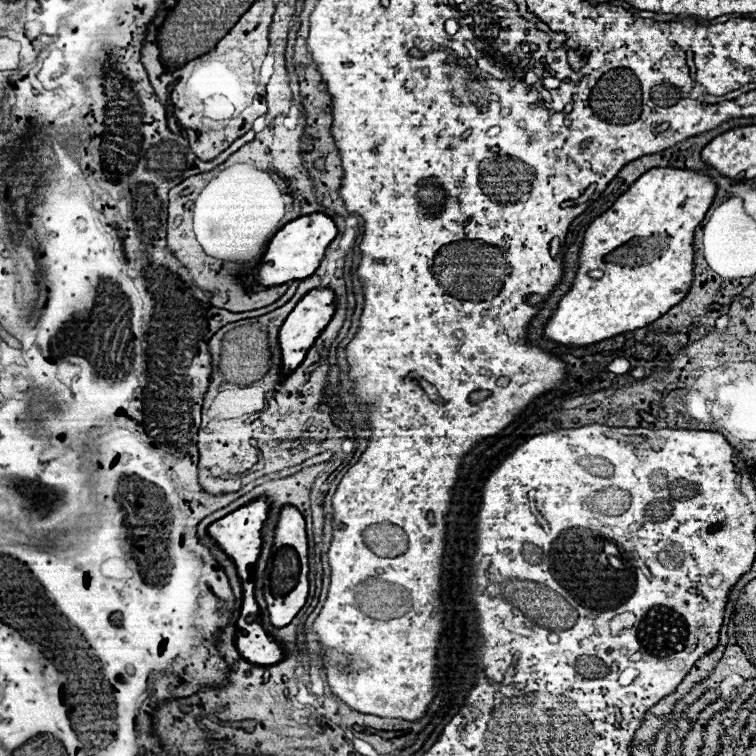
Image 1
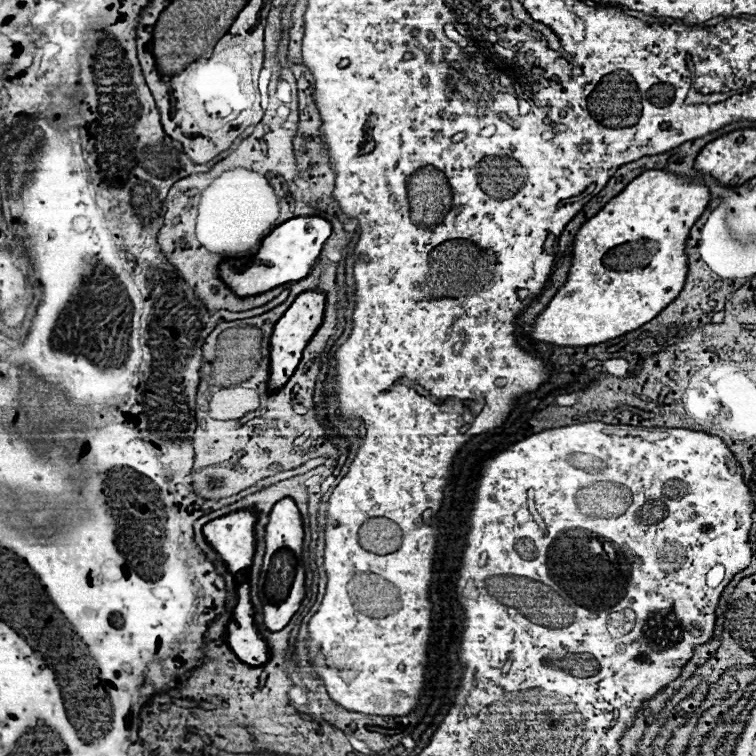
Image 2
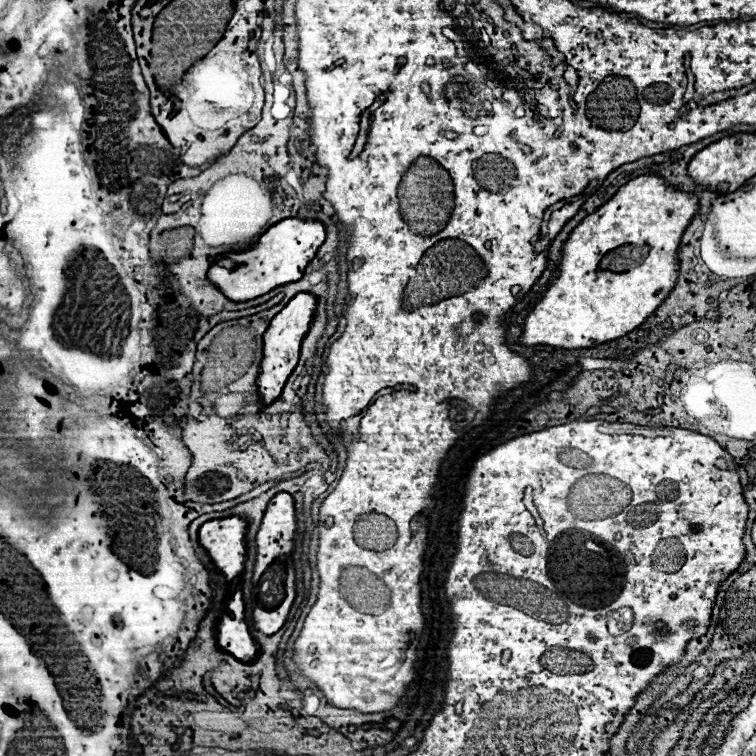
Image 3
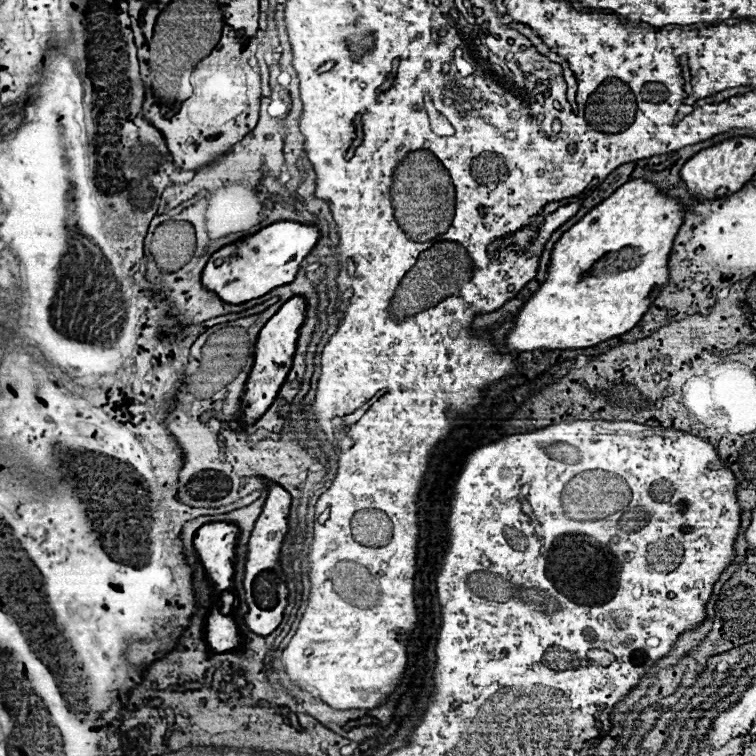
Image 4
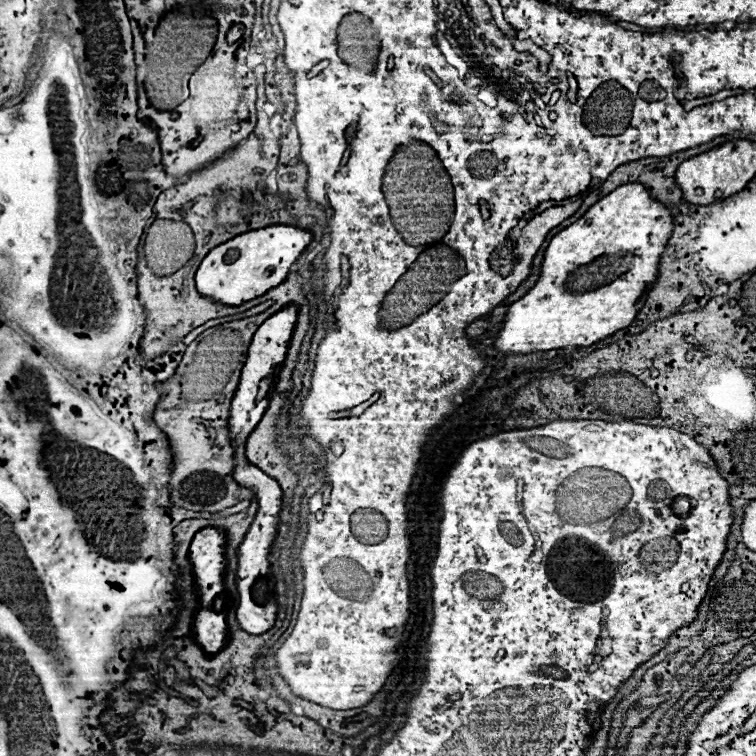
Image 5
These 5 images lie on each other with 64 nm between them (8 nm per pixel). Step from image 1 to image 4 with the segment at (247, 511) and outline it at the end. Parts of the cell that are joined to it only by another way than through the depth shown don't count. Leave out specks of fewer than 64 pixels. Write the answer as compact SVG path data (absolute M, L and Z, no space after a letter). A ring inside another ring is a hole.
M208 522L196 532L194 548L202 564L216 564L216 568L212 568L212 582L218 586L232 582L236 564L236 542L236 524Z

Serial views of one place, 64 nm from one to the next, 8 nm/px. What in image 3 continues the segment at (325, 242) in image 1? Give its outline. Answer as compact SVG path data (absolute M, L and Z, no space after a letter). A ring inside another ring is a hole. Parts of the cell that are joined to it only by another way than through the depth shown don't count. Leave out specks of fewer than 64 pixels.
M286 218L264 232L258 242L244 252L230 252L216 258L208 270L208 278L216 284L230 300L246 302L258 298L278 286L296 282L304 276L308 262L316 256L318 248L326 240L326 228L320 220Z

